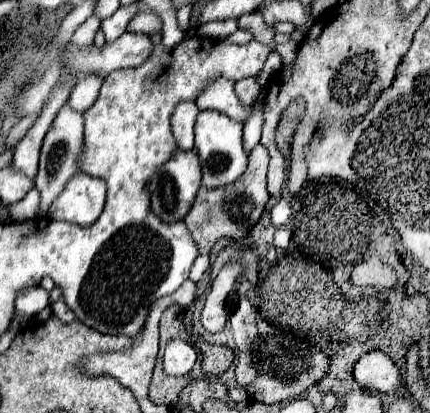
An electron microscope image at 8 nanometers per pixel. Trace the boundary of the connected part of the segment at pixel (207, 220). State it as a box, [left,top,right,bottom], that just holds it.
[184,173,270,253]

